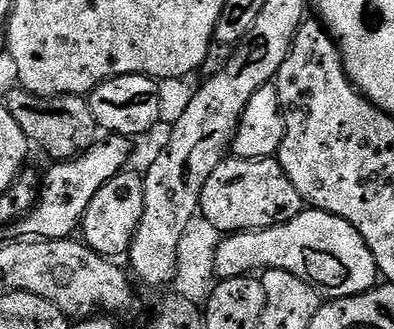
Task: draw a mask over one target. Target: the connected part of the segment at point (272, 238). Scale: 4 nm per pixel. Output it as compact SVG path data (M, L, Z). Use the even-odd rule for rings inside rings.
M311 208L294 220L286 220L286 224L221 237L216 252L217 279L242 278L265 270L290 272L328 300L364 294L378 282L376 261L360 233L346 220Z

